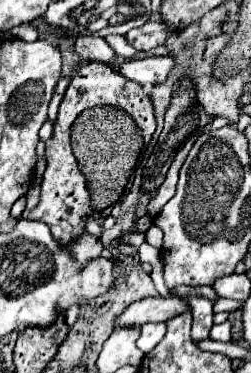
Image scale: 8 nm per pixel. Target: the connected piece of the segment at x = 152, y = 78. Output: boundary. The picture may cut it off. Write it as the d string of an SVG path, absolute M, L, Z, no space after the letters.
M145 57L145 59L131 59L119 63L115 71L139 85L147 85L147 83L157 85L167 79L171 69L173 69L171 57Z

